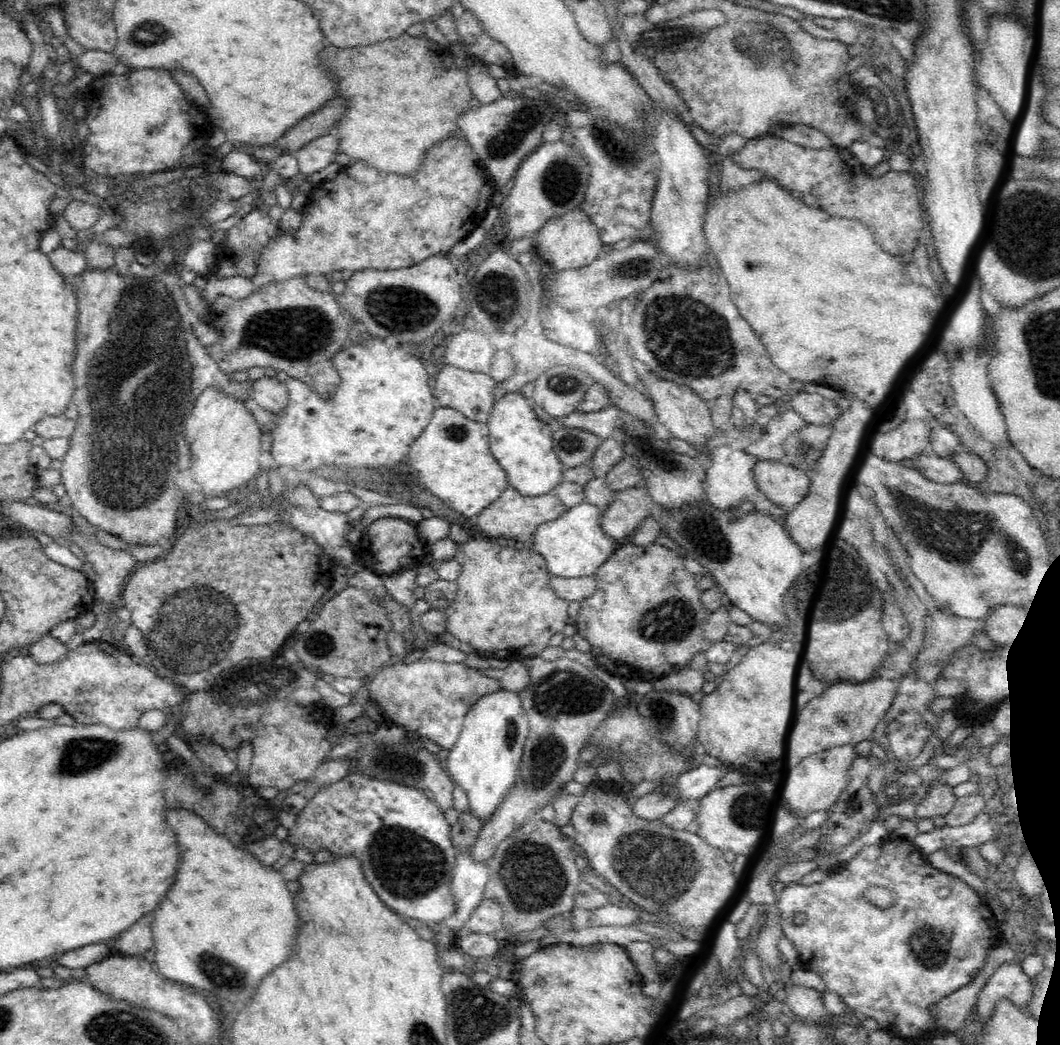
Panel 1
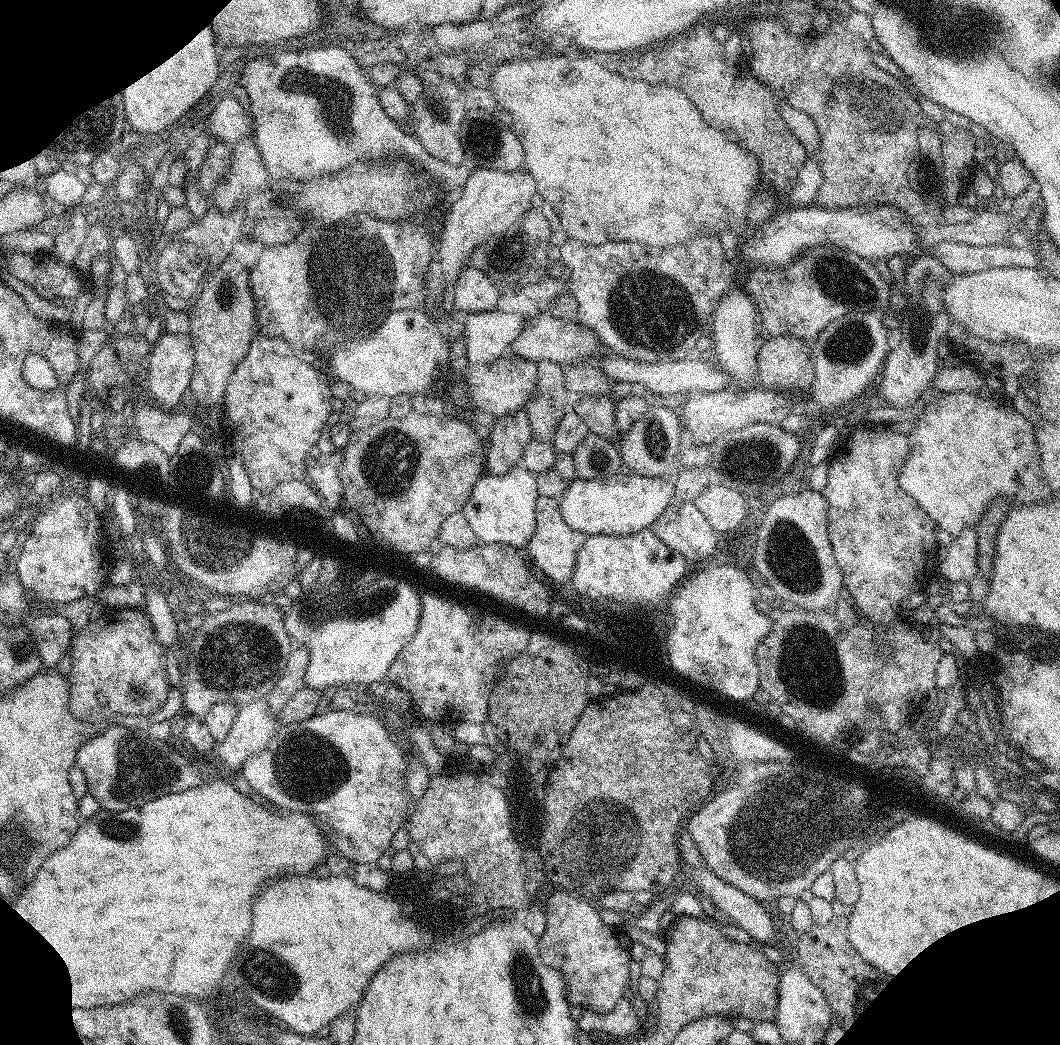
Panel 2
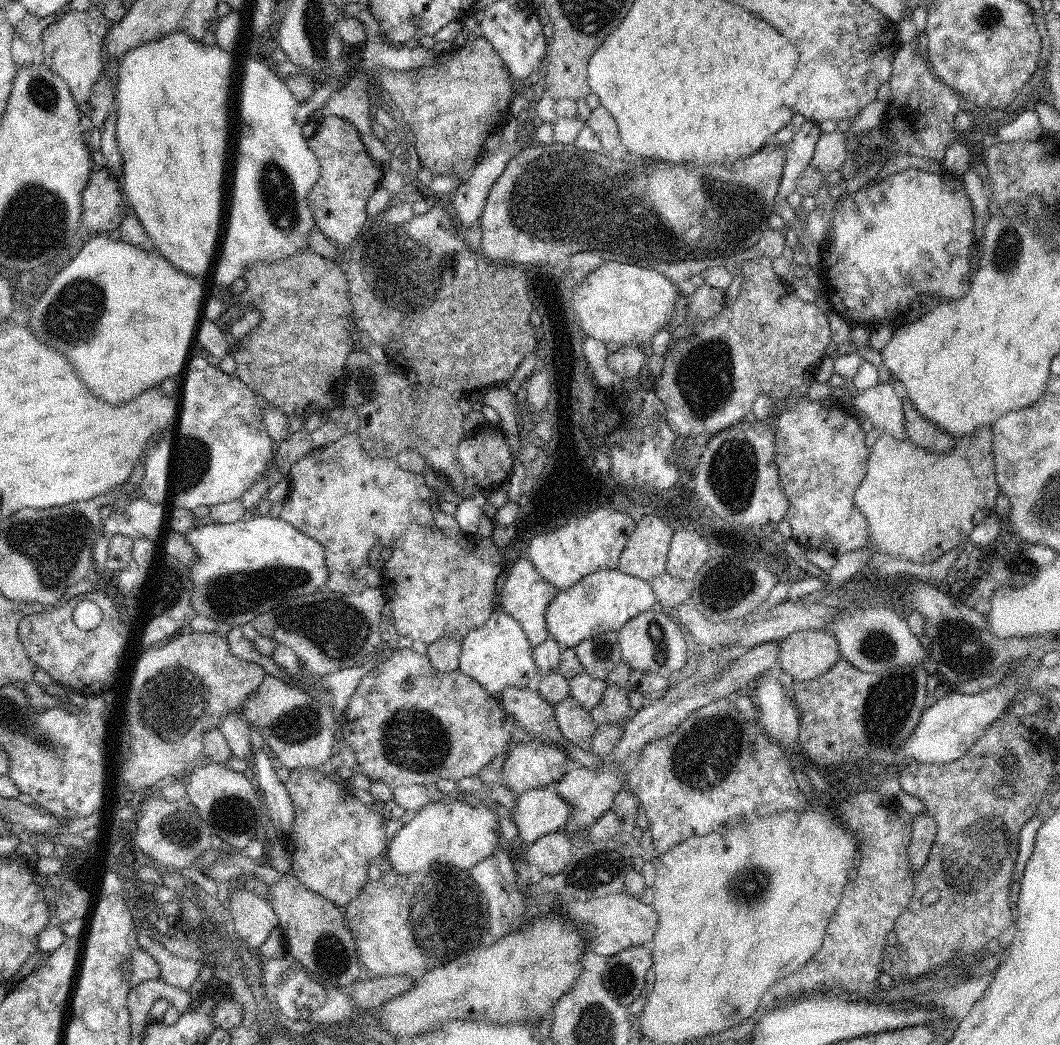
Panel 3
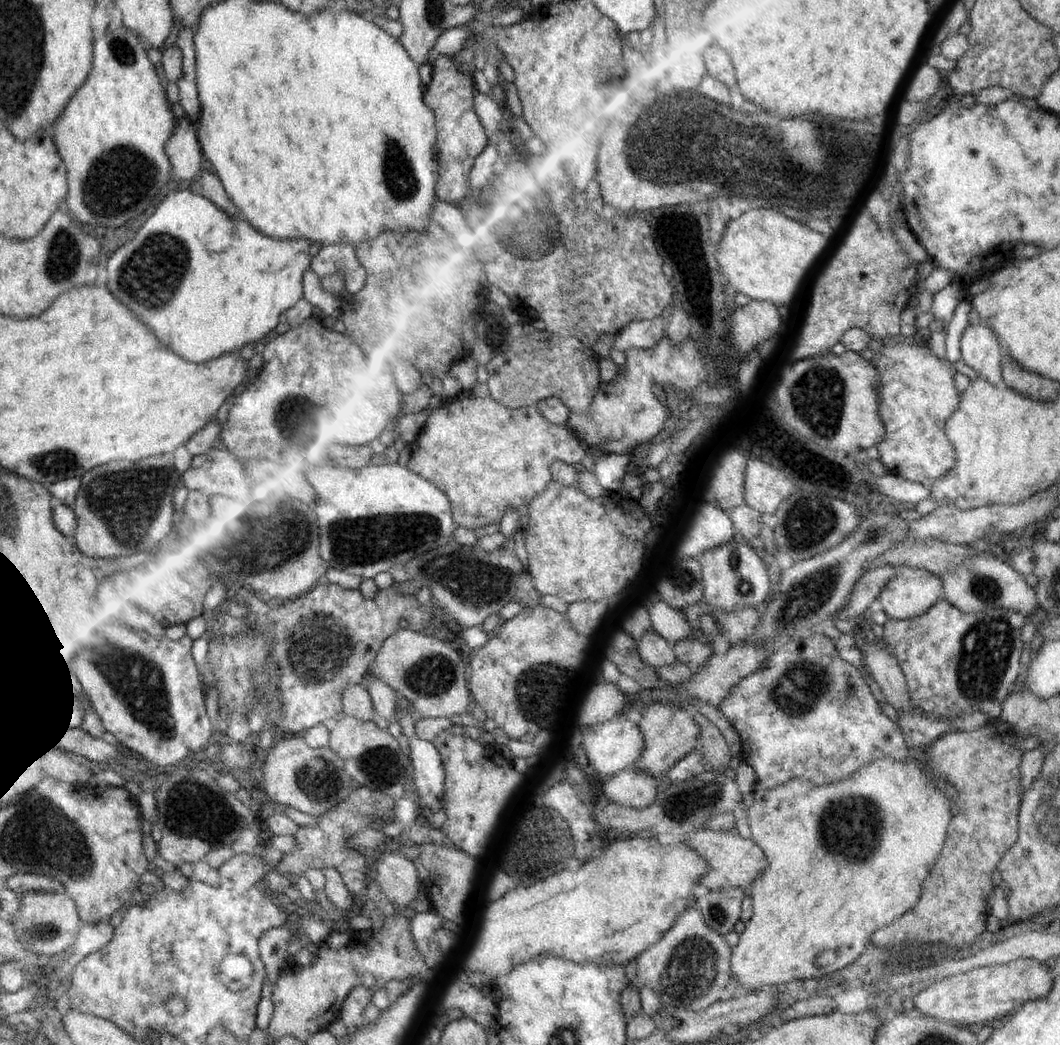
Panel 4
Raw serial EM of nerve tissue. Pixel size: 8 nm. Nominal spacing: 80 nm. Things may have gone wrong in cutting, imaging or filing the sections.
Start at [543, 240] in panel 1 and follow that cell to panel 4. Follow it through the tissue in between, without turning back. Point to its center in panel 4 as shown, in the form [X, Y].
[915, 590]

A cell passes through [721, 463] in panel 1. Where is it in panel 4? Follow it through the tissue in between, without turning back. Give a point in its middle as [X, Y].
[614, 747]

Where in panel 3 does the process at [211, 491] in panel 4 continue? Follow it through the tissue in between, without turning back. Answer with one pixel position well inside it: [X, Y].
[143, 520]

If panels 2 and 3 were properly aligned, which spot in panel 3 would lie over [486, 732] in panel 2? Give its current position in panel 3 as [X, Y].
[347, 419]

